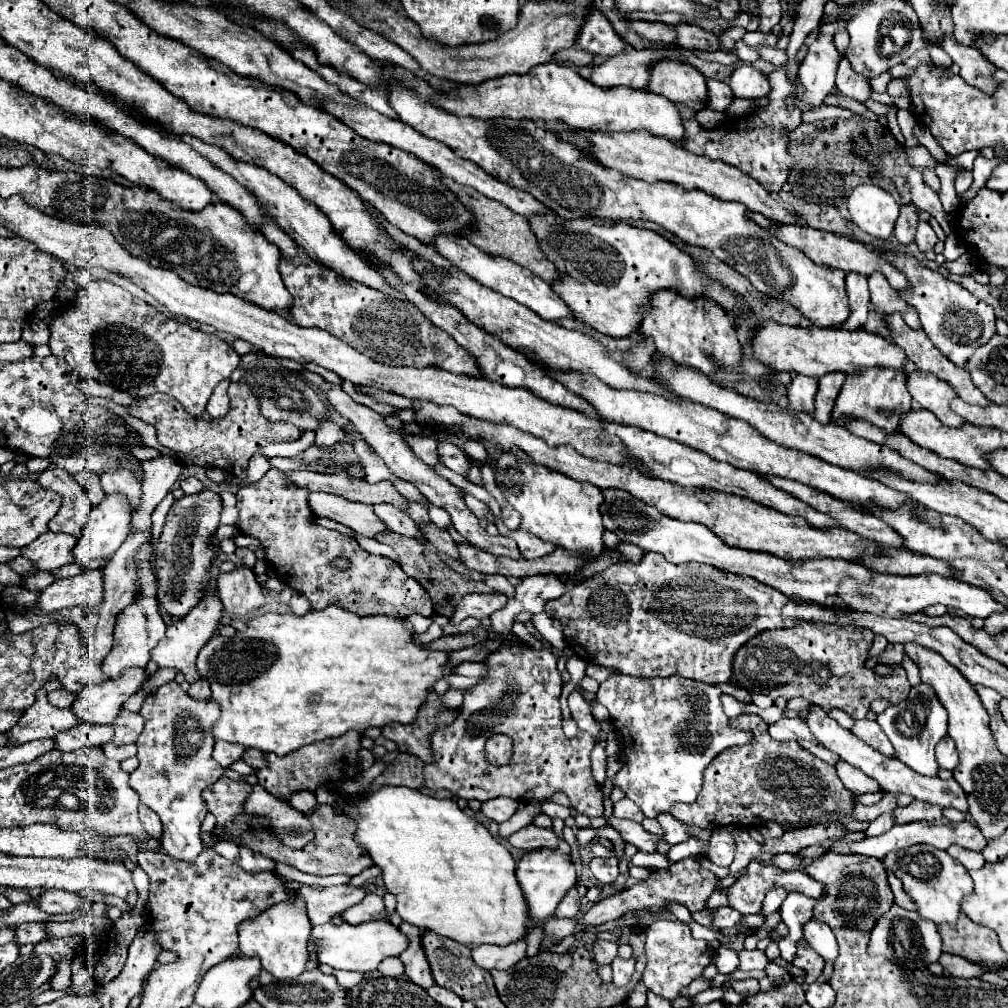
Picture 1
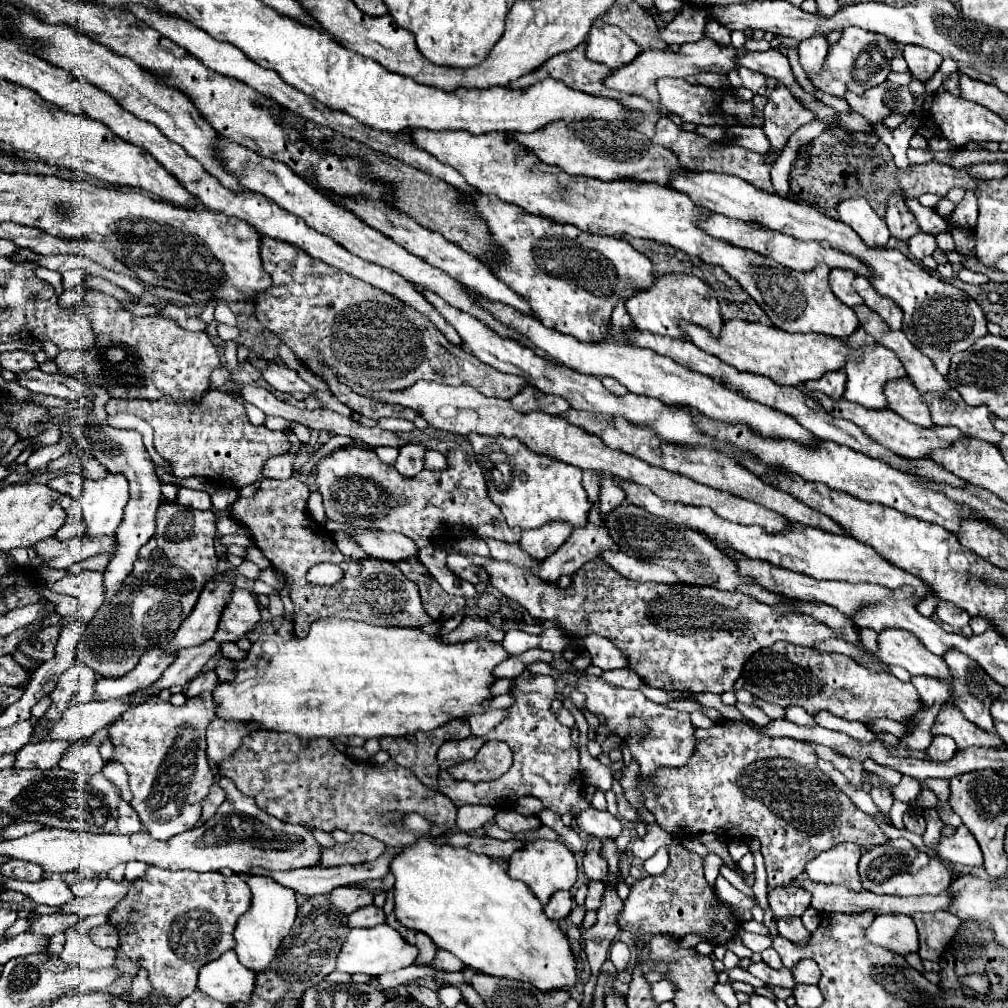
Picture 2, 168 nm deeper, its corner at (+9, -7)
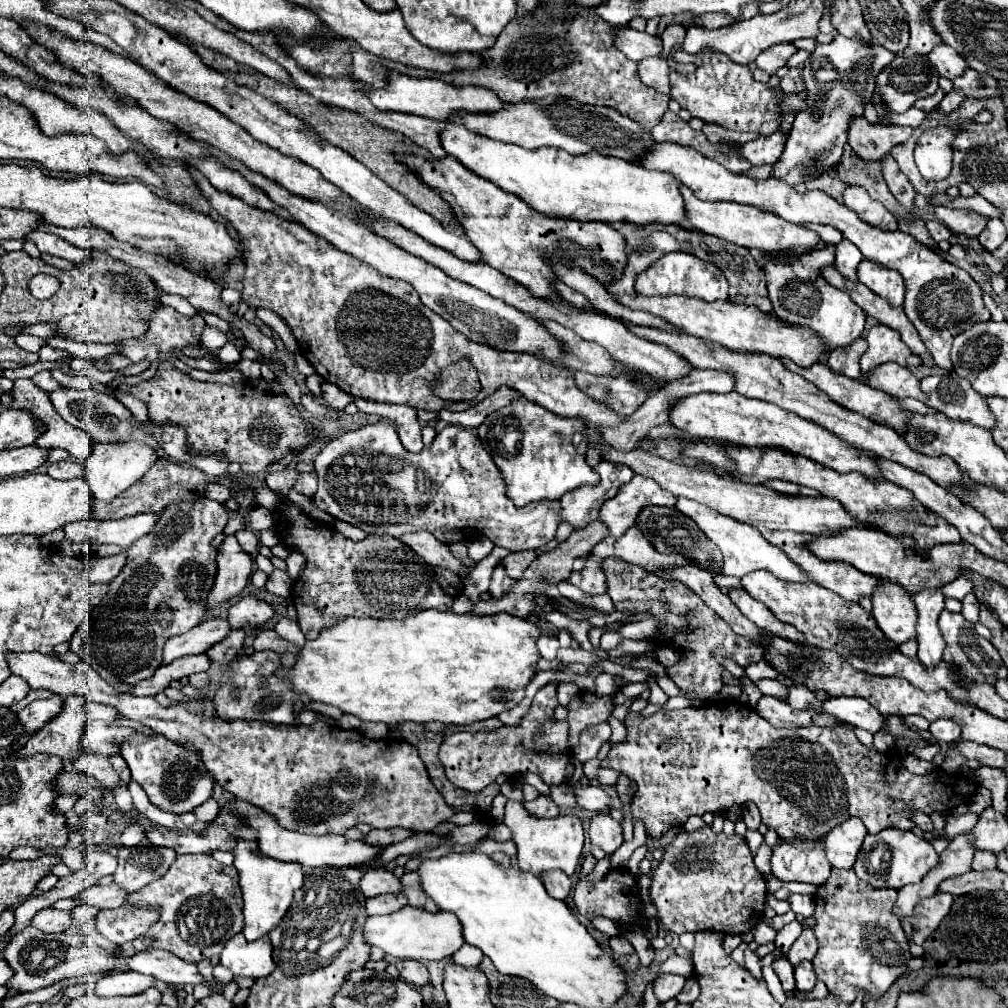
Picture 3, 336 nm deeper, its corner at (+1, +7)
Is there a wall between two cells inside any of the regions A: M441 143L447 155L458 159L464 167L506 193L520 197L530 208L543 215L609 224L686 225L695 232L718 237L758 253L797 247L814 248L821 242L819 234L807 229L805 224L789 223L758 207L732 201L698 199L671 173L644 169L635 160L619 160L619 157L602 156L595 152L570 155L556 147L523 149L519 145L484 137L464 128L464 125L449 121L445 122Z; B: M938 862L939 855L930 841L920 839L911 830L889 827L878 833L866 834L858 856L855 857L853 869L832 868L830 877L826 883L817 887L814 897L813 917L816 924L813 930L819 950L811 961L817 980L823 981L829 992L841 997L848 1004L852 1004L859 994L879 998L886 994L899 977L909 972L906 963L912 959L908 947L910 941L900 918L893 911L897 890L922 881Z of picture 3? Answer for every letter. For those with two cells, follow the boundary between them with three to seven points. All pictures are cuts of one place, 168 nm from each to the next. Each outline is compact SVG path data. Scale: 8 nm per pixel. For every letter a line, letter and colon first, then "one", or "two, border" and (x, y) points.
A: two, border (679, 184), (678, 190), (683, 200), (685, 224)
B: two, border (853, 869), (852, 871), (859, 879), (874, 887), (889, 887), (896, 890)

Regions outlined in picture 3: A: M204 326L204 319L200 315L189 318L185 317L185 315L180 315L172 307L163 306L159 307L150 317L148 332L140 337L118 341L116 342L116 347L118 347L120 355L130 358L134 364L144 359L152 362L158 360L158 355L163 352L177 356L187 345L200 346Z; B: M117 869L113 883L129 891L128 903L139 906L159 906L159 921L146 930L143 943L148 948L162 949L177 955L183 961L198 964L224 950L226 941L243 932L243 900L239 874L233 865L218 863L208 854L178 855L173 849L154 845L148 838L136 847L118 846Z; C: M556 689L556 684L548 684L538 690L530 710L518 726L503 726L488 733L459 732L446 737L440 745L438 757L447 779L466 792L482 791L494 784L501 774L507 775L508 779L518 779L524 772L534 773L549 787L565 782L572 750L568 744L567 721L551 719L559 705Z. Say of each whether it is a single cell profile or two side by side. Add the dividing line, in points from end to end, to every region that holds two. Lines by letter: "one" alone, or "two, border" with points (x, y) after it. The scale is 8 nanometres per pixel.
A: one
B: two, border (178, 855), (162, 876), (152, 880), (137, 891), (129, 892)
C: one

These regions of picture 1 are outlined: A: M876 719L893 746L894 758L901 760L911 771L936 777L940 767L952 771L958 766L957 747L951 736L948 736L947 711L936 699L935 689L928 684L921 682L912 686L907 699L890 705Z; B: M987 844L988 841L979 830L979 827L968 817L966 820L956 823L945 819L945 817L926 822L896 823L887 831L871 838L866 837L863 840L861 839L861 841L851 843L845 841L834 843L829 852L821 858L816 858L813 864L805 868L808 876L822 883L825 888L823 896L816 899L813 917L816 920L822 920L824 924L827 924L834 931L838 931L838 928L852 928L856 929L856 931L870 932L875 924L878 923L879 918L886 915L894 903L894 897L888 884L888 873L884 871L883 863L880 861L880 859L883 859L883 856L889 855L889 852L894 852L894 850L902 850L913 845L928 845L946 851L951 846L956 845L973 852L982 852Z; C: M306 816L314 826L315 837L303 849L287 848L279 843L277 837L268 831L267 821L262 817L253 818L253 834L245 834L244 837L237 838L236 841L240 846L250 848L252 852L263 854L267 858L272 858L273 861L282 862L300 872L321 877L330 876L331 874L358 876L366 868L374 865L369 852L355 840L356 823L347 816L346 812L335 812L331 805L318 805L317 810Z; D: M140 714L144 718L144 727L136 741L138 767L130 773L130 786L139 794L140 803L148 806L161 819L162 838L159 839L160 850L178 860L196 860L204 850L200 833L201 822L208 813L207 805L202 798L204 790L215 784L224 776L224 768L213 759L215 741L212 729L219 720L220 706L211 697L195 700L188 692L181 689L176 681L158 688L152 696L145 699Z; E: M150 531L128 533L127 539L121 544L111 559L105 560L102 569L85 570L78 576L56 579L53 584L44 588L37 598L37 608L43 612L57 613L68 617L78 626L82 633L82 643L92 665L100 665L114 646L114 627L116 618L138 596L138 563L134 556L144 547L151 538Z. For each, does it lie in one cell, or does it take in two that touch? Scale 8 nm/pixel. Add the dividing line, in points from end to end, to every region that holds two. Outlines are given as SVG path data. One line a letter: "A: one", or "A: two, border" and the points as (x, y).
A: two, border (947, 735), (934, 747), (934, 755), (940, 766)
B: two, border (830, 851), (855, 852), (871, 855), (879, 859)
C: one
D: one
E: two, border (102, 569), (103, 589), (101, 601), (95, 604), (74, 605), (64, 608), (59, 612)

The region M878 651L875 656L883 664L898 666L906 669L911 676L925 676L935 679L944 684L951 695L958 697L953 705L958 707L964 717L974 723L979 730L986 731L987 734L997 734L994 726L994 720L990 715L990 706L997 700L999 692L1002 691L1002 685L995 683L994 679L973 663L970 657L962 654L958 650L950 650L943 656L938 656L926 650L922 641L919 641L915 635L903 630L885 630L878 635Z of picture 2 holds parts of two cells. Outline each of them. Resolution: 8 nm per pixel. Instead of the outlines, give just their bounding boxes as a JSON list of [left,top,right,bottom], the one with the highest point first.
[[875,630,956,695],[943,650,1002,735]]

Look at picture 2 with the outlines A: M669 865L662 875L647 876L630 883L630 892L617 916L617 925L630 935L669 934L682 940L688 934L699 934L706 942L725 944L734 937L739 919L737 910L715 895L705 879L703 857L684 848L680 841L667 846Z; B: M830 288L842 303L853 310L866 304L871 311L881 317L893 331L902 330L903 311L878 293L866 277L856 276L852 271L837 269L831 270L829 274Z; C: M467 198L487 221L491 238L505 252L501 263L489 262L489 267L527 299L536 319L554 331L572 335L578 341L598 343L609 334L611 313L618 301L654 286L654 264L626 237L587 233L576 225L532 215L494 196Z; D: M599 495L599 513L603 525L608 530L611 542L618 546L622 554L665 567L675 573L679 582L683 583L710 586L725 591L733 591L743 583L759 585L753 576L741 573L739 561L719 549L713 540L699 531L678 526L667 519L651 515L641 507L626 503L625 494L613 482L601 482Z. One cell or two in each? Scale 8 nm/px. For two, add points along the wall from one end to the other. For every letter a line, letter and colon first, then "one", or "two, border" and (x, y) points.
A: one
B: two, border (857, 276), (853, 280), (852, 286), (864, 303)
C: one
D: two, border (625, 503), (619, 503), (609, 511), (601, 514)

